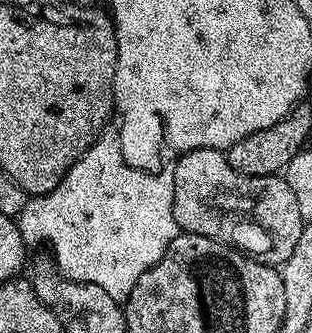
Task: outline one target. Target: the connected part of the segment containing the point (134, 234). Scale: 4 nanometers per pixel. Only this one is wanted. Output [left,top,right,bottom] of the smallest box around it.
[16,128,180,300]

